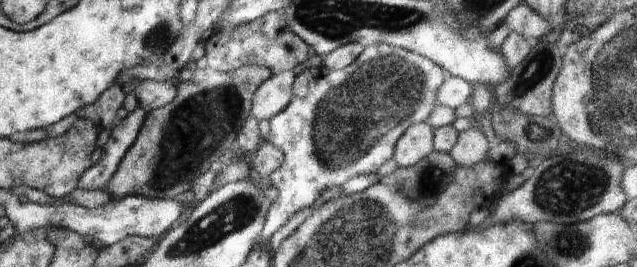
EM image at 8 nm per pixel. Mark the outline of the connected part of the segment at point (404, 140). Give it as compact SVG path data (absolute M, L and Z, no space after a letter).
M425 121L412 124L395 145L393 158L401 168L407 168L424 159L432 150L433 127Z

